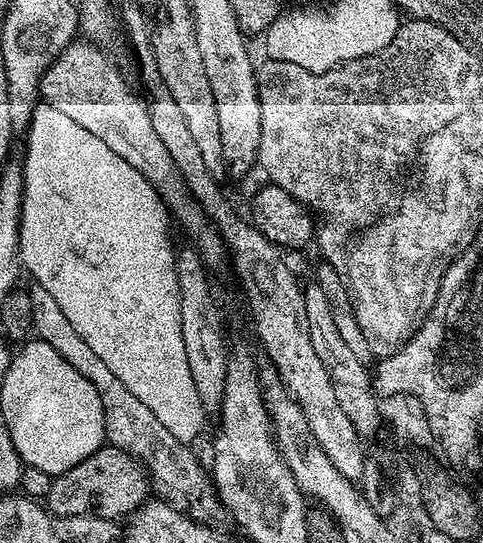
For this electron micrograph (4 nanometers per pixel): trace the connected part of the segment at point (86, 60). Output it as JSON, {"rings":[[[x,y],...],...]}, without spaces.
{"rings":[[[76,39],[63,48],[63,54],[53,62],[45,71],[45,75],[39,80],[39,95],[46,104],[57,107],[73,123],[85,127],[109,151],[114,151],[133,167],[133,171],[141,171],[151,186],[159,192],[162,204],[183,224],[185,232],[191,236],[190,244],[194,246],[208,270],[215,271],[229,261],[227,246],[219,236],[214,224],[208,220],[204,213],[191,196],[182,177],[179,176],[177,167],[161,143],[157,130],[153,127],[153,119],[149,119],[147,101],[142,96],[138,97],[127,86],[123,73],[102,53],[100,46],[88,43],[83,39]]]}

